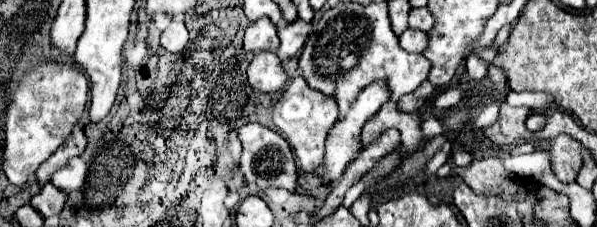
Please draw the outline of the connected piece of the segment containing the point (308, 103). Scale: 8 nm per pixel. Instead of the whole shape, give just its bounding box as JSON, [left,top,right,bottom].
[274,77,338,173]

